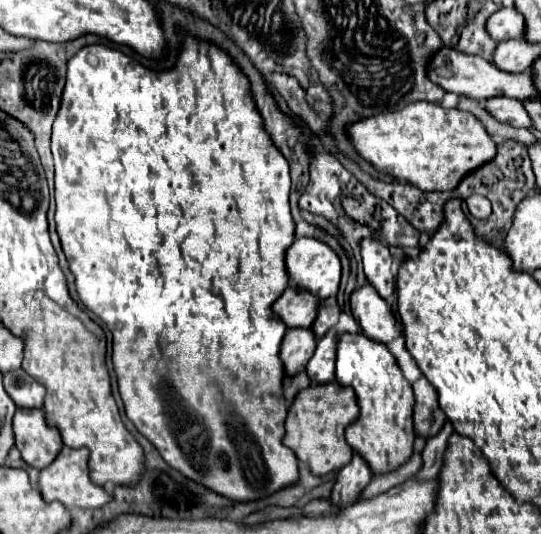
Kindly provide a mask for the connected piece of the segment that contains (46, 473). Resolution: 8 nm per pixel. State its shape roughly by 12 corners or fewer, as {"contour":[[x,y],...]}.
{"contour":[[63,447],[39,473],[47,503],[97,509],[111,497],[91,483],[87,449]]}

